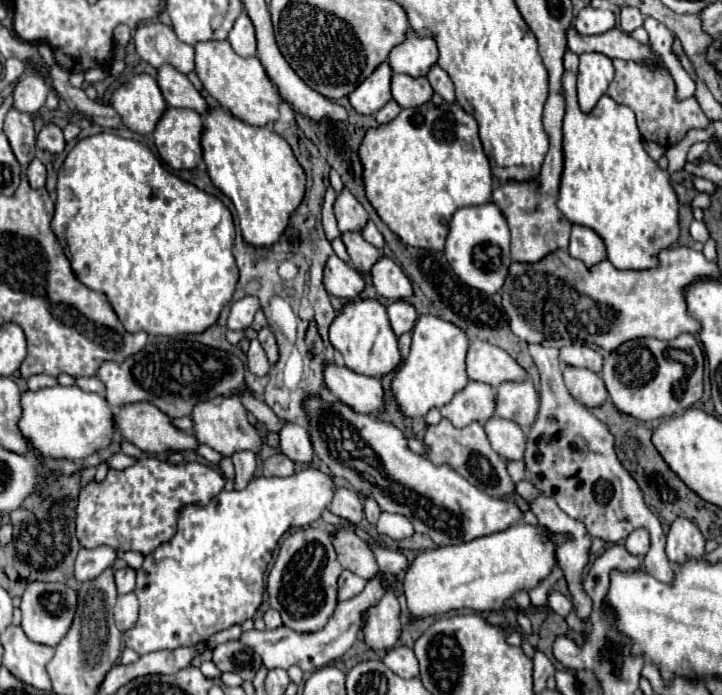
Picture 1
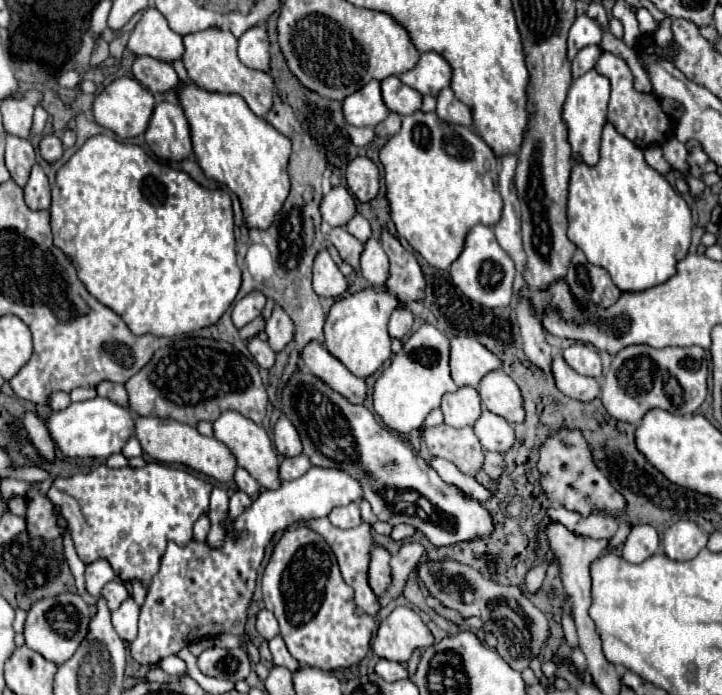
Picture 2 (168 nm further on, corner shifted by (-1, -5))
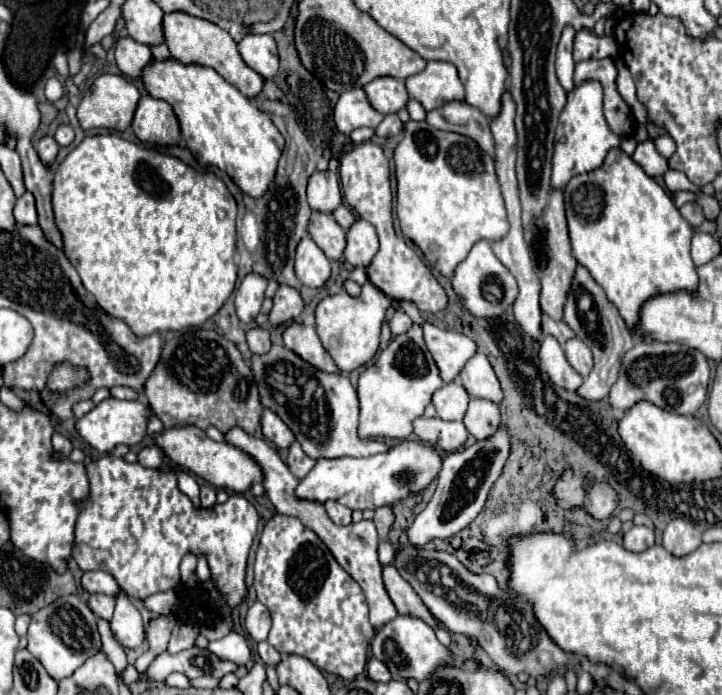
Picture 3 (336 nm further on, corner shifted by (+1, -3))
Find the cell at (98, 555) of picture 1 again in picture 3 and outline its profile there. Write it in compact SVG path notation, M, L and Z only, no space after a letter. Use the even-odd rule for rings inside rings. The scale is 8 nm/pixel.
M103 570L85 572L83 578L81 578L81 584L83 584L83 588L89 594L101 592L101 594L113 594L113 596L117 596L117 592L119 592L119 586L117 586L115 578L109 572L103 572Z

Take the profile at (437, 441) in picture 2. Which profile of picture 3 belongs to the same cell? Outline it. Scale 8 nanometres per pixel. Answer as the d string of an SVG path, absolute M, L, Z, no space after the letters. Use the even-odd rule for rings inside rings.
M417 418L413 422L413 432L427 444L433 444L445 452L459 450L467 440L467 430L463 422L445 422L441 418Z

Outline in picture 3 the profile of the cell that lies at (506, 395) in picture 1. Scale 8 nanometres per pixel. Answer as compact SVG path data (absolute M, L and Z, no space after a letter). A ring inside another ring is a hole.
M477 352L473 358L469 358L469 362L463 366L459 378L471 398L485 398L495 404L499 404L503 400L499 380L497 380L487 356L481 352Z

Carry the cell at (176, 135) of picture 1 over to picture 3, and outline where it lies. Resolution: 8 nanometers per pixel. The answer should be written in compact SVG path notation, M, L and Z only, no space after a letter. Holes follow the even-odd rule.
M143 96L137 104L131 130L141 142L149 144L177 144L179 142L179 122L173 108L165 100Z

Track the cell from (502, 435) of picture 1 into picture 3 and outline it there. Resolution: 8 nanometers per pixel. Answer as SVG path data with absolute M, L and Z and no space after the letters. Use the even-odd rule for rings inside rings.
M473 398L469 400L469 408L463 416L463 424L467 432L473 434L477 440L485 440L501 424L499 406L483 398Z

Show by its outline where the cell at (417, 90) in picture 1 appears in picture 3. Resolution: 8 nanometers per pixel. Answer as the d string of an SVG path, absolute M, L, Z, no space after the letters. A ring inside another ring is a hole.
M389 76L375 78L373 82L365 84L363 90L365 90L369 104L381 114L393 114L405 108L409 102L405 82L397 78L389 78Z

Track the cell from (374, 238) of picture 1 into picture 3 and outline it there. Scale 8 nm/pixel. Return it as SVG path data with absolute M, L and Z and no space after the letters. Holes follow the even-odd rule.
M343 204L337 206L331 214L333 214L333 218L337 220L337 224L339 224L341 228L345 228L345 230L355 222L355 214L353 214L347 206L343 206Z

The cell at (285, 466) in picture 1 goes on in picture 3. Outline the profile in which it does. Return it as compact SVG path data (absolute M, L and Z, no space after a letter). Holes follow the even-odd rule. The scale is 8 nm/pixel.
M293 442L293 444L289 446L287 466L289 466L289 470L291 470L299 480L315 466L315 462L317 462L317 460L309 458L309 456L301 450L301 444L299 444L299 442Z

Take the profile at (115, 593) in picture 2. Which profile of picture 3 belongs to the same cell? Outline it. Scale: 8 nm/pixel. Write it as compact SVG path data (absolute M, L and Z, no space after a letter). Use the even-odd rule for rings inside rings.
M91 594L87 604L89 604L89 608L93 610L95 616L99 616L99 618L103 618L103 620L111 620L111 616L113 616L113 606L115 606L115 598L113 598L113 596Z

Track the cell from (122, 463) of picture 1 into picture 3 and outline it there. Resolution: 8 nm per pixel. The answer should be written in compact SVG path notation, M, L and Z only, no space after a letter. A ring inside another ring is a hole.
M157 444L143 448L137 456L139 456L139 464L141 464L141 466L145 466L145 468L161 466L161 464L163 464L163 458L165 458L163 450L161 450Z

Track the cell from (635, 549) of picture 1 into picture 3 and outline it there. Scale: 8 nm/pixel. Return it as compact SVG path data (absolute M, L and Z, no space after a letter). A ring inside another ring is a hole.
M633 526L629 532L623 534L623 546L631 552L643 552L653 546L655 534L647 526Z

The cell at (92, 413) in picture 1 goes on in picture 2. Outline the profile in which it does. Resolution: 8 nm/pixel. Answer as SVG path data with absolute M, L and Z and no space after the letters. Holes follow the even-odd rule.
M99 396L83 402L71 402L65 410L49 410L45 426L65 458L109 458L111 454L121 452L123 440L127 442L135 432L131 412Z

